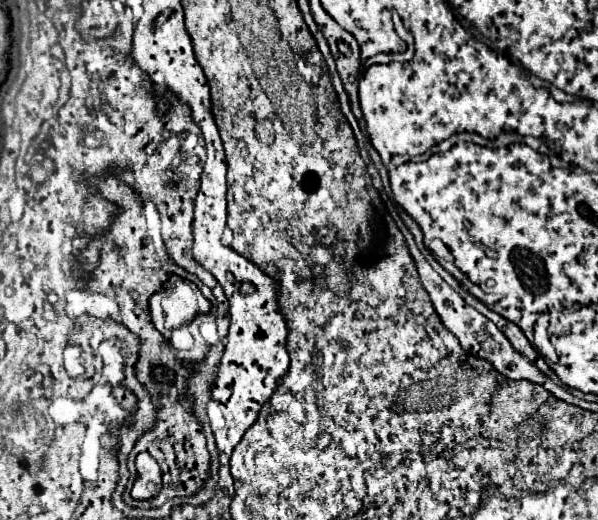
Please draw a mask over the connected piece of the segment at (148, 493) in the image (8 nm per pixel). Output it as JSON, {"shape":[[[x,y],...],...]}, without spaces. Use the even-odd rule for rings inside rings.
{"shape":[[[141,452],[135,458],[137,466],[137,478],[131,488],[131,498],[133,500],[149,500],[155,498],[161,490],[161,470],[159,464],[151,458],[151,454]]]}

